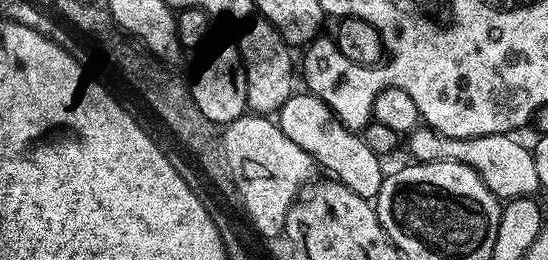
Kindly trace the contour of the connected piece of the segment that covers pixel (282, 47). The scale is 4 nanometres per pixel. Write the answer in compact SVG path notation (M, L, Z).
M261 18L255 19L254 22L255 24L243 34L242 41L238 40L236 44L246 72L246 107L254 114L277 114L295 91L296 60L294 64L293 58L290 57L291 45L282 39L282 35L271 24Z

